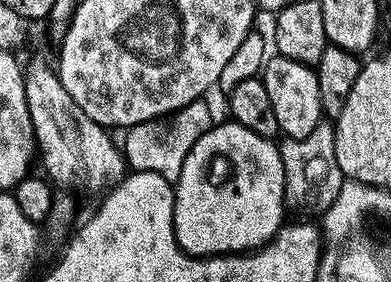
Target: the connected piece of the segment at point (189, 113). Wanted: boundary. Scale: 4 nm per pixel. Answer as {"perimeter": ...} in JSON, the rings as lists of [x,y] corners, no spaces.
{"perimeter":[[[195,99],[190,105],[186,105],[181,111],[175,112],[167,120],[168,128],[164,131],[164,123],[153,121],[150,123],[139,123],[127,128],[123,132],[122,154],[125,164],[132,171],[145,171],[146,173],[158,173],[166,181],[175,184],[177,177],[182,173],[182,161],[186,161],[186,153],[194,149],[194,141],[202,137],[214,126],[212,111],[207,107],[204,99]]]}

